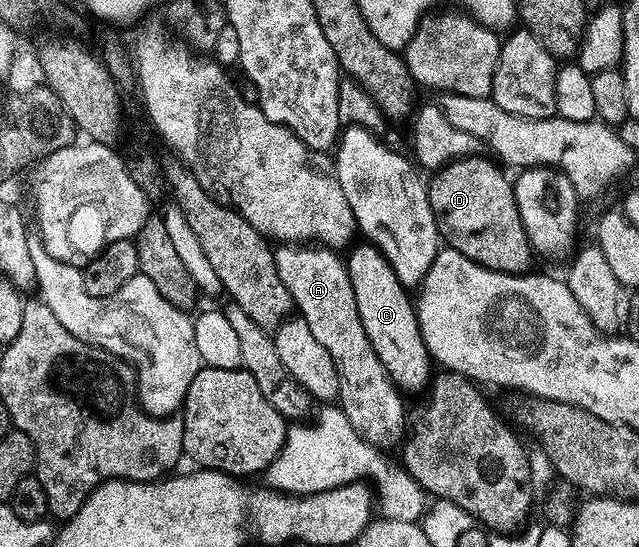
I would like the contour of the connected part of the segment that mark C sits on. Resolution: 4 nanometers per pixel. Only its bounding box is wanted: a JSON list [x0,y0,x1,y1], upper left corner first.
[346,245,434,395]

